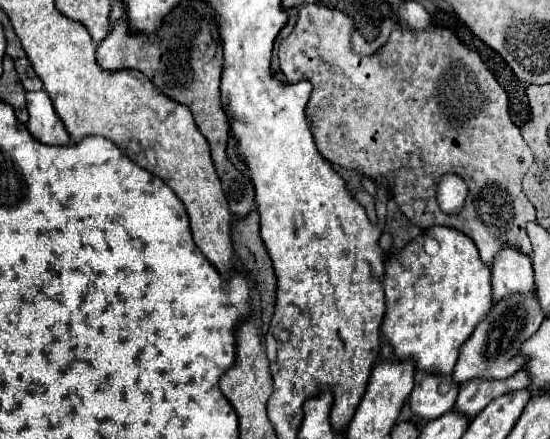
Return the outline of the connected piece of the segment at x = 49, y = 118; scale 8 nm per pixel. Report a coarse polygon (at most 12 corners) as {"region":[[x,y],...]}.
{"region":[[46,90],[28,92],[26,126],[38,142],[70,144]]}

